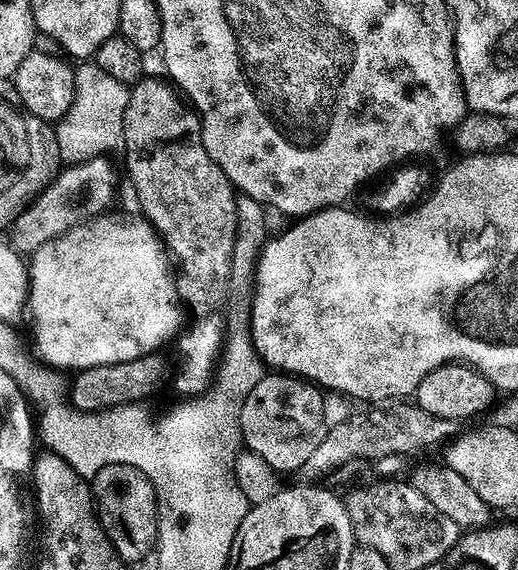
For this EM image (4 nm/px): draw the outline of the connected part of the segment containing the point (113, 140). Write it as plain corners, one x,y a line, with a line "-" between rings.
82,63
74,69
74,99
69,112
57,122
58,155
63,162
81,163
107,154
110,150
123,144
124,117
130,102
130,89
120,83
120,79
112,79
108,71
104,71
93,63

